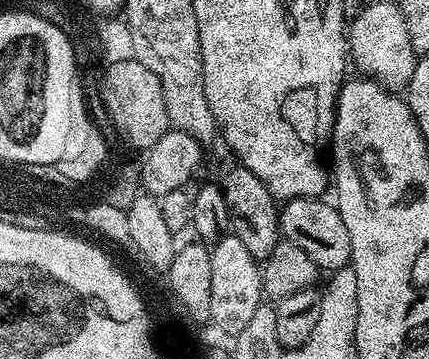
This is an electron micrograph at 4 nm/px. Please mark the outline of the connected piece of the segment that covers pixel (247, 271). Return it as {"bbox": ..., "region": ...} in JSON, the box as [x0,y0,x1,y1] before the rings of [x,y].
{"bbox":[210,234,264,337],"region":[[[233,234],[222,236],[210,245],[211,265],[213,266],[213,298],[211,299],[212,325],[216,324],[228,337],[235,337],[253,318],[260,304],[264,303],[263,274],[258,261],[249,254],[241,238]]]}

